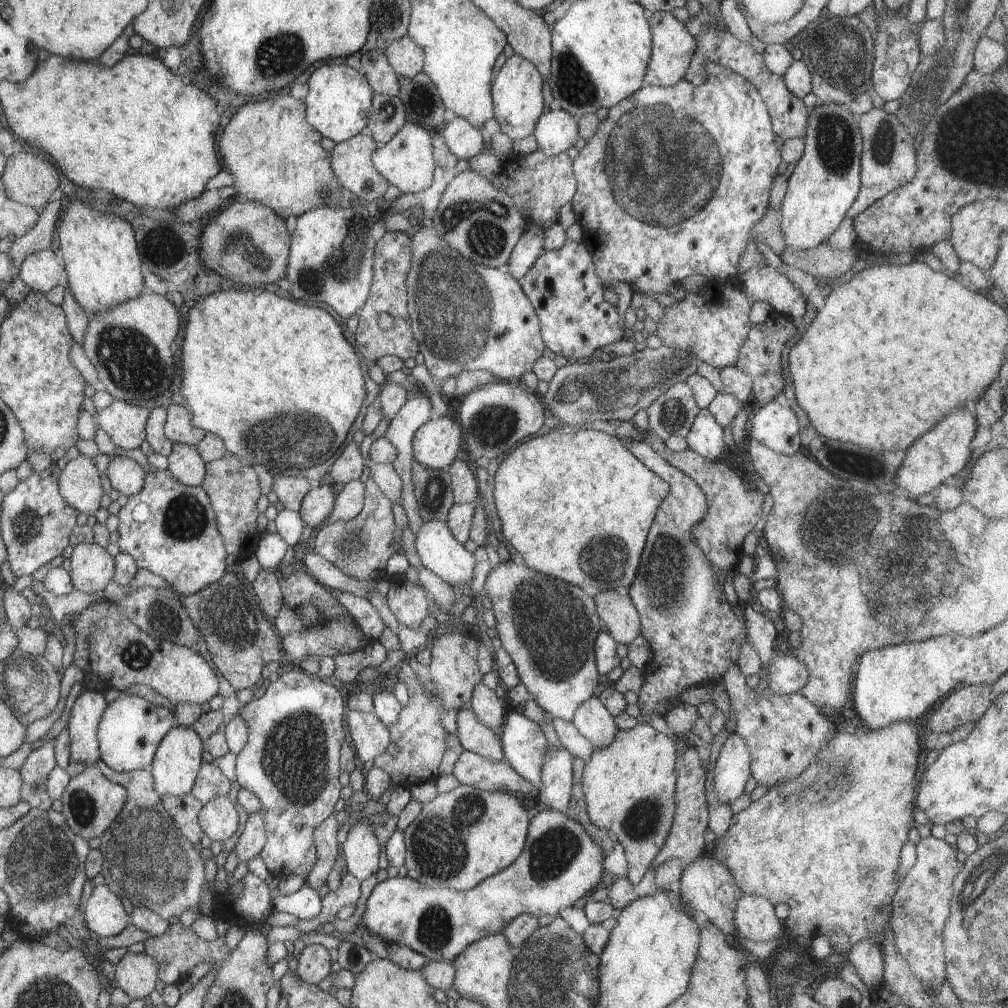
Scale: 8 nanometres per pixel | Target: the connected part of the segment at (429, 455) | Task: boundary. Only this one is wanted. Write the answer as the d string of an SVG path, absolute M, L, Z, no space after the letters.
M451 414L420 426L413 438L413 455L426 468L447 470L462 444L462 428Z

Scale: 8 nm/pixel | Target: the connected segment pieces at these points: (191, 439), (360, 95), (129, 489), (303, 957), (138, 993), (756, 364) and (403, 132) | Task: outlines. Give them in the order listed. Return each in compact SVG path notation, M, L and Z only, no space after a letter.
M172 404L166 406L167 422L164 423L164 434L174 444L197 445L207 432L204 429L196 428L192 420L193 414L187 407Z
M324 64L312 72L307 78L306 84L309 91L303 98L307 105L309 124L324 135L331 144L354 138L358 134L365 133L368 119L372 112L372 90L367 77L347 65Z
M114 457L107 466L107 474L112 488L127 497L138 494L146 485L146 471L128 457Z
M309 945L298 955L297 975L311 985L317 985L332 973L330 954L324 945Z
M127 952L116 964L114 984L134 999L148 999L159 979L158 961L143 953Z
M773 312L763 323L752 324L746 342L739 350L735 367L752 377L751 398L757 407L774 401L786 386L786 380L782 376L782 350L784 350L784 344L796 334L796 328L796 322L783 314Z
M406 121L390 142L379 146L372 154L376 170L401 193L419 193L426 190L432 184L434 170L438 164L433 155L432 135L433 132L422 125Z

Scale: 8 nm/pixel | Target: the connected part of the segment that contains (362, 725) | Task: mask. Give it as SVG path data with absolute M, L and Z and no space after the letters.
M348 711L347 716L350 746L355 751L357 762L361 765L376 756L387 753L391 742L389 728L374 712Z

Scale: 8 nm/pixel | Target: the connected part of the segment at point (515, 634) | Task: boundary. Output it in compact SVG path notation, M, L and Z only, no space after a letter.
M517 558L492 567L485 582L486 595L492 601L501 646L514 661L521 683L550 718L571 721L576 709L586 702L598 686L595 663L595 640L603 622L598 616L595 600L578 586L545 575L521 563Z

